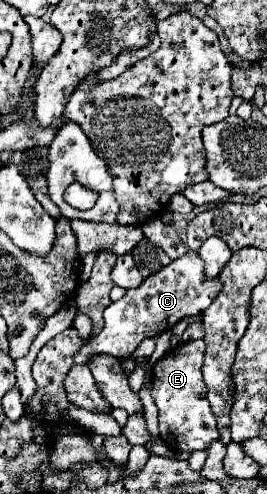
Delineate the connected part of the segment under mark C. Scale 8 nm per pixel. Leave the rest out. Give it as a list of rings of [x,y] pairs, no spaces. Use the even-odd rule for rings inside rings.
[[[188,250],[186,256],[170,262],[160,272],[148,276],[142,282],[142,286],[138,286],[136,290],[128,290],[118,302],[112,302],[104,310],[102,332],[80,348],[74,362],[86,364],[94,354],[112,354],[112,356],[132,354],[144,338],[154,338],[170,330],[176,322],[180,322],[186,316],[202,314],[220,294],[220,290],[222,290],[220,278],[206,278],[204,260],[194,250]]]

